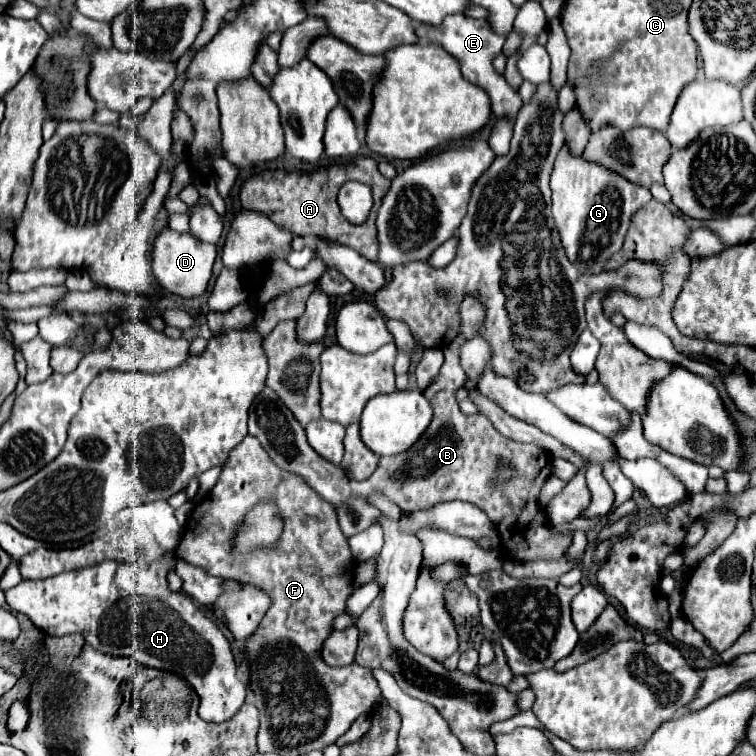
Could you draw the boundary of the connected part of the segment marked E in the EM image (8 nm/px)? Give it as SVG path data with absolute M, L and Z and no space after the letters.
M457 15L457 19L445 19L445 27L441 27L441 31L433 31L433 27L421 27L421 23L415 25L415 31L421 39L429 37L433 43L439 43L445 51L449 51L455 59L459 59L461 69L463 69L463 77L467 81L471 81L477 87L483 87L489 97L491 97L491 105L493 105L493 115L497 119L509 119L515 121L523 101L517 95L517 91L493 69L493 59L497 55L501 55L501 45L503 45L503 37L499 33L495 33L489 25L487 19L473 19L473 17L465 17L465 15Z

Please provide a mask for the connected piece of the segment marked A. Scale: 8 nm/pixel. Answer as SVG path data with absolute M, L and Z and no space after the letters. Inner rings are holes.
M355 157L349 163L337 163L331 167L319 167L313 173L297 173L297 171L281 171L281 169L267 169L261 173L255 173L247 177L247 181L241 185L241 205L245 209L255 209L265 213L275 225L291 231L293 235L315 235L333 239L337 243L345 243L347 247L353 247L361 255L367 255L367 259L377 261L377 211L381 207L381 201L385 193L389 191L391 181L385 179L379 169L377 161L373 157ZM345 181L361 181L373 189L373 209L369 219L355 227L351 225L337 207L337 191Z

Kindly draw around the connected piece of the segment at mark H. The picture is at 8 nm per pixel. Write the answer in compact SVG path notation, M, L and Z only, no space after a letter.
M165 553L159 561L139 567L137 563L121 561L103 561L85 569L67 571L45 581L21 581L19 585L5 591L7 605L15 613L23 613L31 619L35 627L47 635L71 635L81 633L89 645L107 655L127 655L145 667L171 671L193 685L201 703L199 717L211 723L229 721L243 705L247 689L245 683L237 677L237 663L231 651L231 643L219 631L219 627L207 619L201 609L193 603L187 593L173 593L167 585L167 573L175 569L175 557Z

